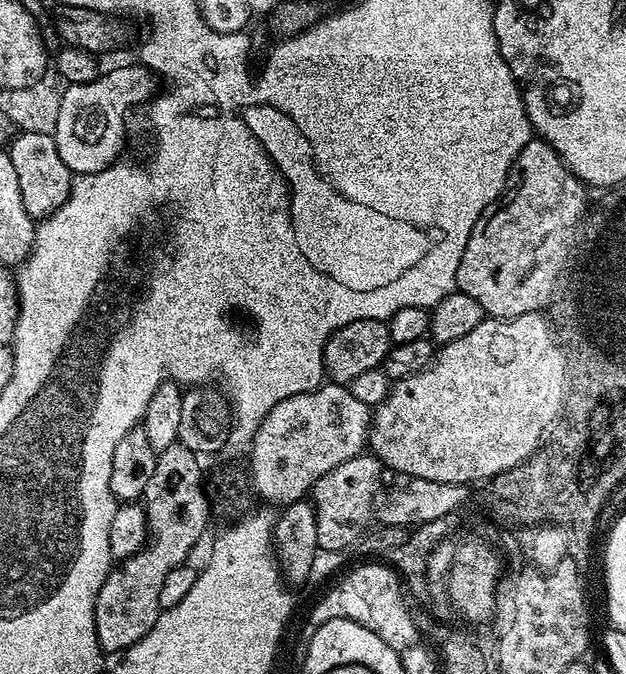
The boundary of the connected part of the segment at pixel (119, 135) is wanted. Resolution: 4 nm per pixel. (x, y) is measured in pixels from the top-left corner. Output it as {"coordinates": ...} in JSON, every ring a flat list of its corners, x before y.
{"coordinates":[[133,62,103,71,94,81,69,84,62,96,55,148,62,162,75,175,97,173,115,163,126,140,126,110,149,103,157,93,155,73]]}

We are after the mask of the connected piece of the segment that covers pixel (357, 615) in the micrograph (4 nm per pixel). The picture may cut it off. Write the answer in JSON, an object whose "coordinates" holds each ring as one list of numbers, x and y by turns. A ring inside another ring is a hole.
{"coordinates":[[387,563,384,564,360,564,357,568,350,569,313,606,303,635,305,637,314,635,318,626,331,620,353,620,366,626,366,630,378,634,378,638,382,638,382,642,386,642,386,646,390,646,395,652,399,653,417,644,422,632,421,629,420,632,416,629,416,620,412,617,407,602,404,601,405,589,402,587,401,577]]}

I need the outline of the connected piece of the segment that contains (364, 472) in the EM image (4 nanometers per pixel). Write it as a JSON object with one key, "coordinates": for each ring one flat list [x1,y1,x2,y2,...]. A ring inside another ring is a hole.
{"coordinates":[[361,454,342,462,342,466,334,466,334,470,318,478,318,482,311,490,310,499,316,507,316,548,321,553,340,552,343,548,350,547,360,535,361,539,369,531,373,523,371,520,374,520,374,509,382,492,380,483,383,482,384,475,386,469,375,456]]}

